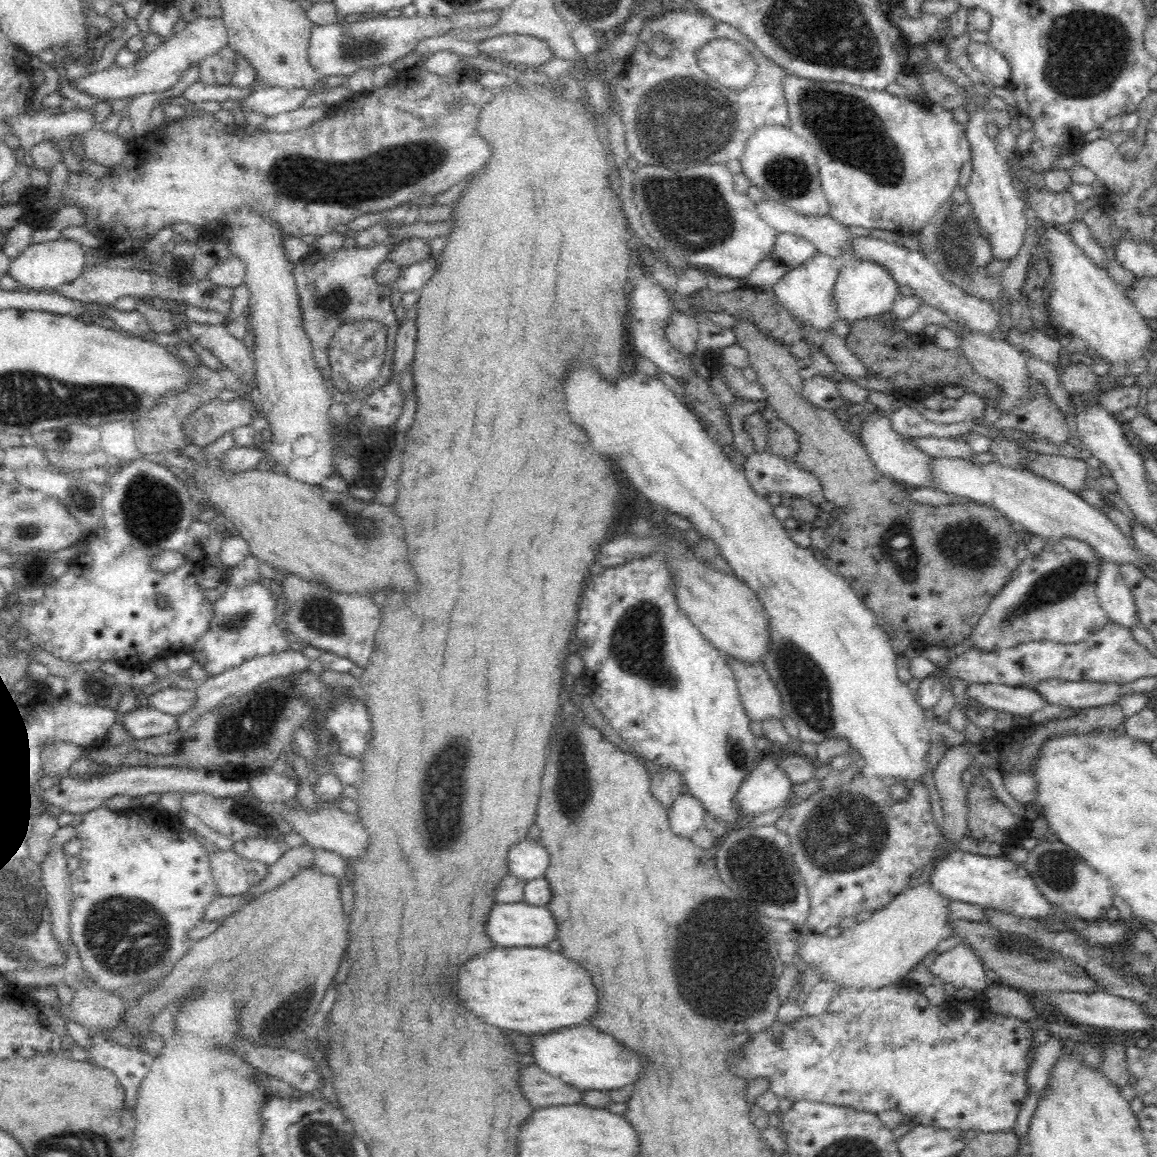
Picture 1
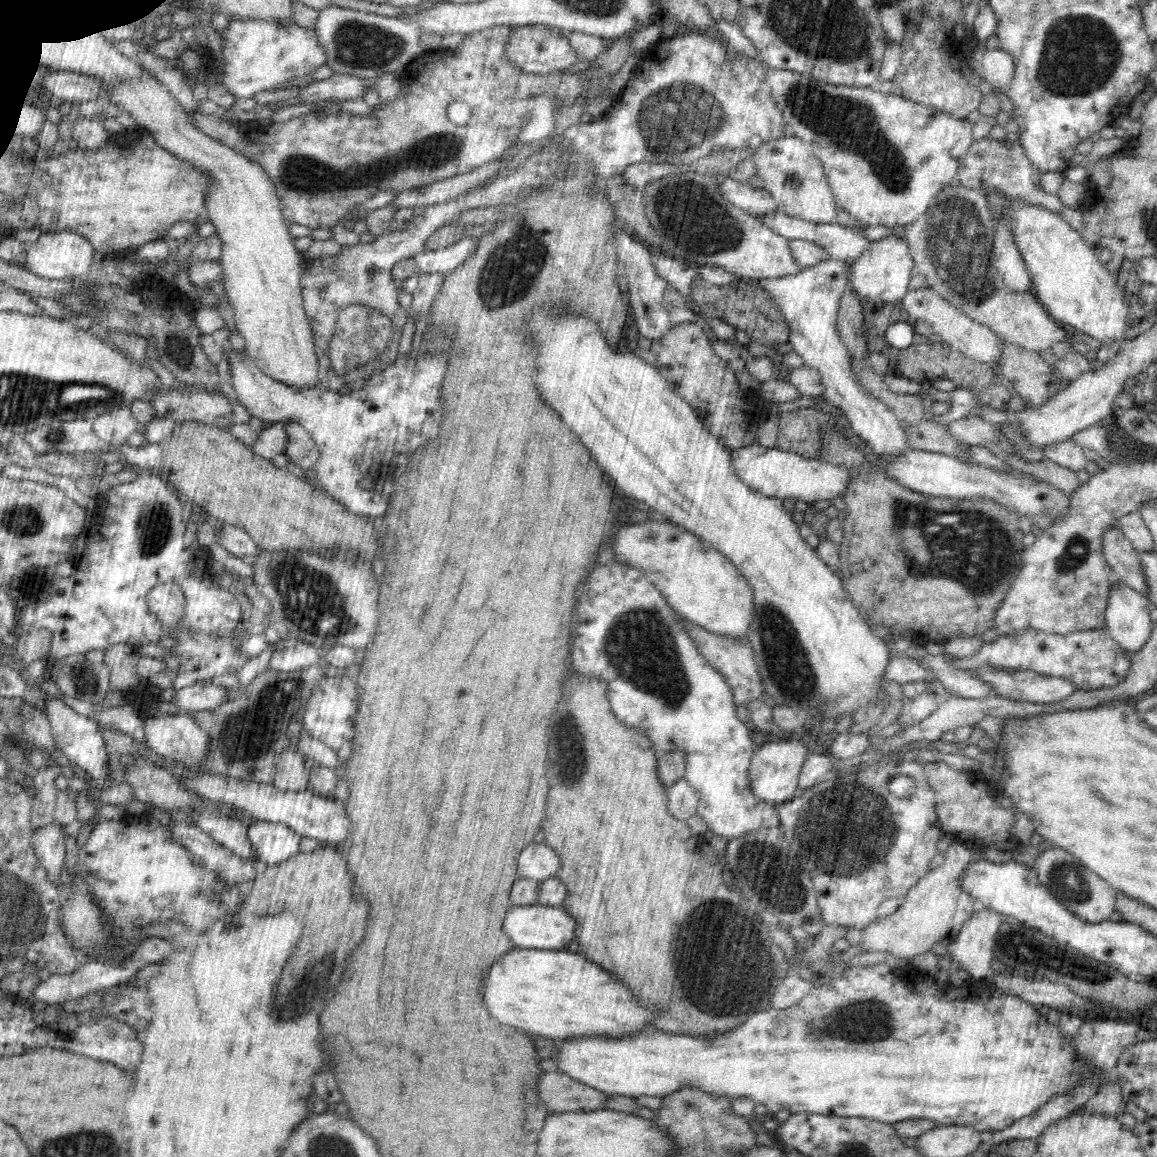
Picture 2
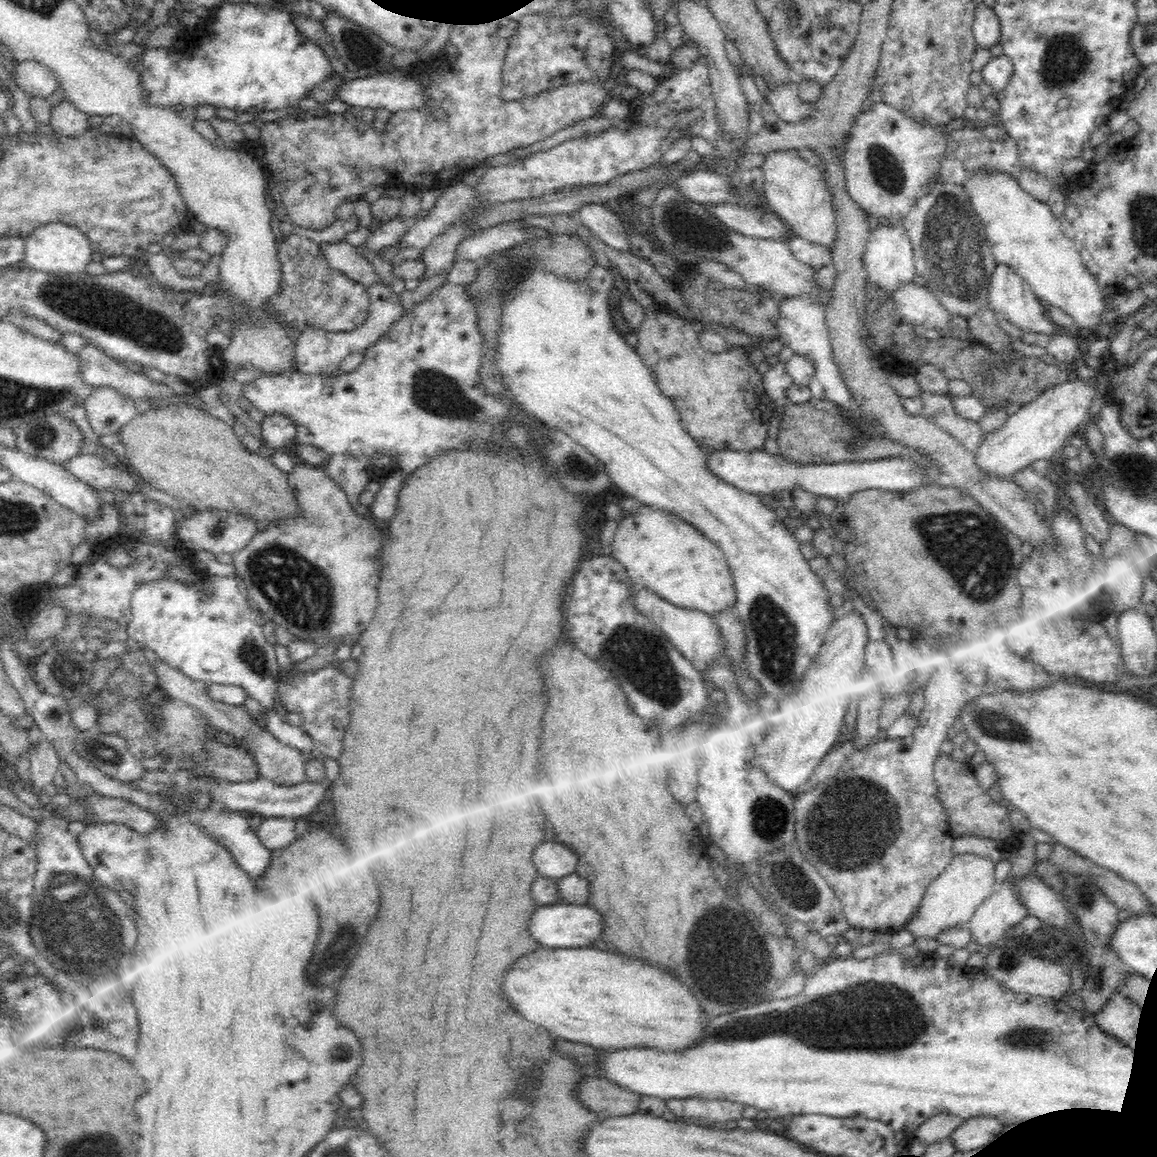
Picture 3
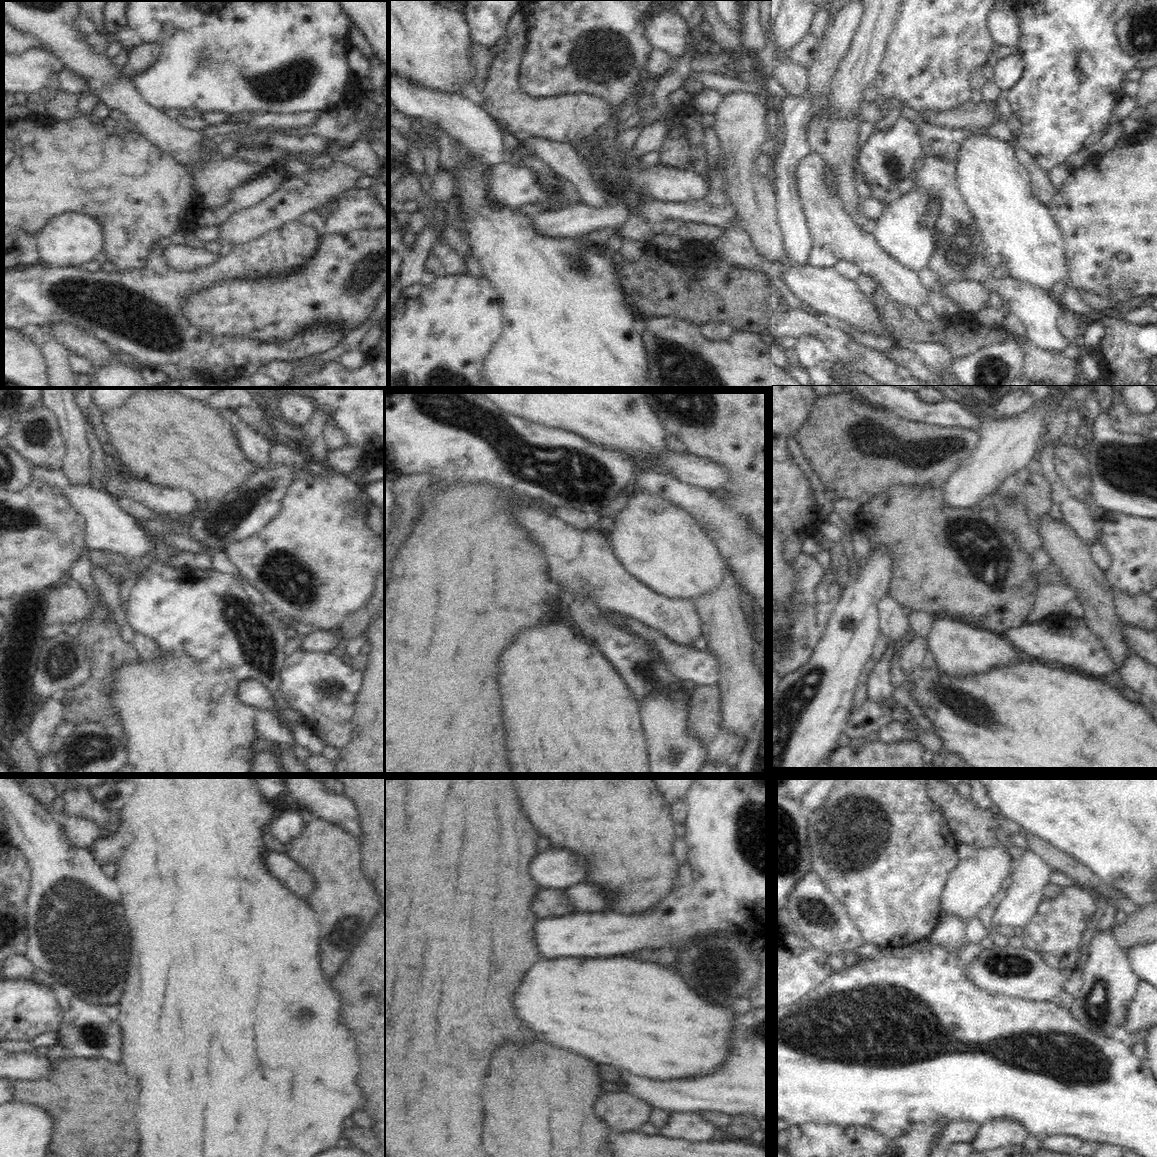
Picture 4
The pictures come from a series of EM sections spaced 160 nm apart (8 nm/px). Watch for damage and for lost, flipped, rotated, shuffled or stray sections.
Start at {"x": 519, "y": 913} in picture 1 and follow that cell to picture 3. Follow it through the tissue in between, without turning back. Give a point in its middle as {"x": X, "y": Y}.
{"x": 557, "y": 925}

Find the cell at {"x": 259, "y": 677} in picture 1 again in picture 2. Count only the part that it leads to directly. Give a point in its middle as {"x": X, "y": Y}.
{"x": 303, "y": 655}

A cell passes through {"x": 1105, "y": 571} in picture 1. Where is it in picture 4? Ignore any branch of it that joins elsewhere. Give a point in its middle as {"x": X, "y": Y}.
{"x": 1145, "y": 678}

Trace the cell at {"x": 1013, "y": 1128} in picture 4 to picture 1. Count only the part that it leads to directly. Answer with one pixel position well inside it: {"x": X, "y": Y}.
{"x": 924, "y": 1146}

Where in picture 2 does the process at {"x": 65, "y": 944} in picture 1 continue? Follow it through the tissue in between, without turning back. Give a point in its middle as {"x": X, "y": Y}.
{"x": 49, "y": 842}

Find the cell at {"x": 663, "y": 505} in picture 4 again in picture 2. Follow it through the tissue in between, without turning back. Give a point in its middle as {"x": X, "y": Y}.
{"x": 699, "y": 583}

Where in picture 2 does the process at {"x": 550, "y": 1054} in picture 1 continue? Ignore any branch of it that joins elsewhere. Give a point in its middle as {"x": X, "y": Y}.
{"x": 883, "y": 1042}

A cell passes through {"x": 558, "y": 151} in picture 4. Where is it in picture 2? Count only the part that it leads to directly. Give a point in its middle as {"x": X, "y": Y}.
{"x": 656, "y": 307}

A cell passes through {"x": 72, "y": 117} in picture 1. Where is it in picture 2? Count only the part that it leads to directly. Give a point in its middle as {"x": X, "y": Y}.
{"x": 27, "y": 121}

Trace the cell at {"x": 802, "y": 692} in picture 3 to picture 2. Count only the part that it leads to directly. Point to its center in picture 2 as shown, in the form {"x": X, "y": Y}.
{"x": 774, "y": 771}

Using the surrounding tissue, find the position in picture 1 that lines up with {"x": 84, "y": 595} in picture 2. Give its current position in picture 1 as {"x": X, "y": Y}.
{"x": 84, "y": 595}

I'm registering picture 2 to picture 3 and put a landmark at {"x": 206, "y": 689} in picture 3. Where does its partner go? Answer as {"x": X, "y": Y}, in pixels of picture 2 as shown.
{"x": 212, "y": 686}

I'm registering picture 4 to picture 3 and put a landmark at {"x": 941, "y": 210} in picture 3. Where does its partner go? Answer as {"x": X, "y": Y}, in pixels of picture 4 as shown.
{"x": 946, "y": 206}

